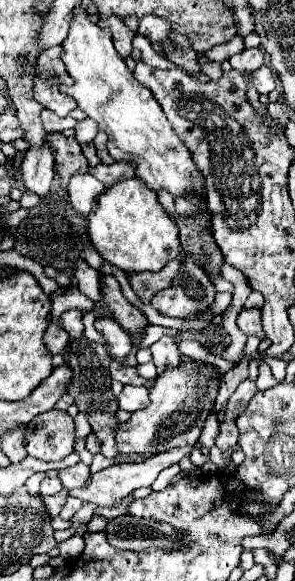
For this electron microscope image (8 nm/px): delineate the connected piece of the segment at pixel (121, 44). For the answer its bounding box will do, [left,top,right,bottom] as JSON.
[98,17,134,57]

